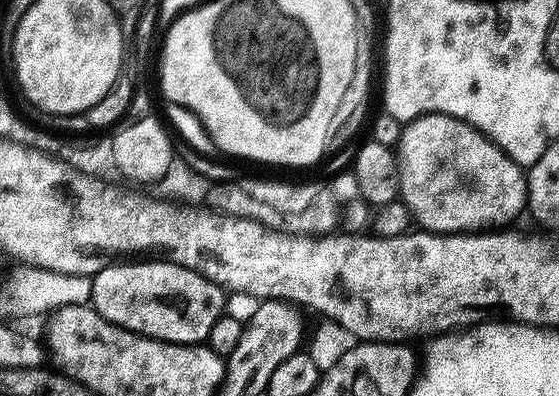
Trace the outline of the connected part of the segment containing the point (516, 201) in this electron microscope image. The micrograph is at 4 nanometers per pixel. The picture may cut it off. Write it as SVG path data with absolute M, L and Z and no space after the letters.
M421 115L404 126L397 148L399 160L399 193L411 208L414 222L422 230L453 235L479 233L496 225L507 225L510 219L524 214L527 207L527 175L486 135L451 115Z

